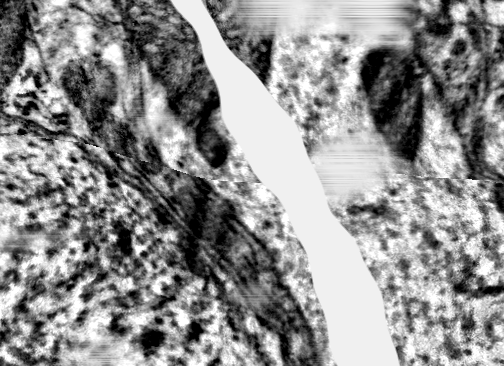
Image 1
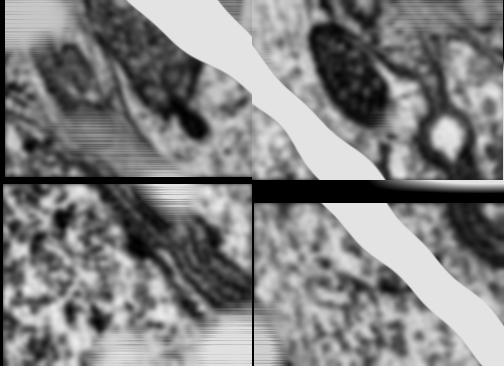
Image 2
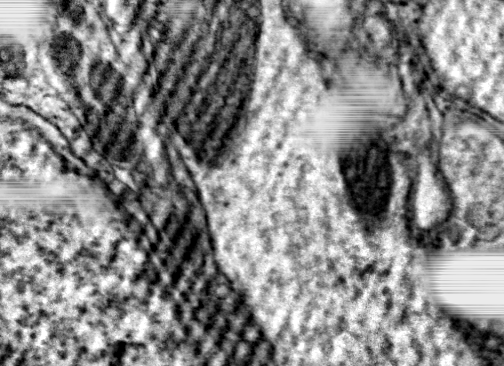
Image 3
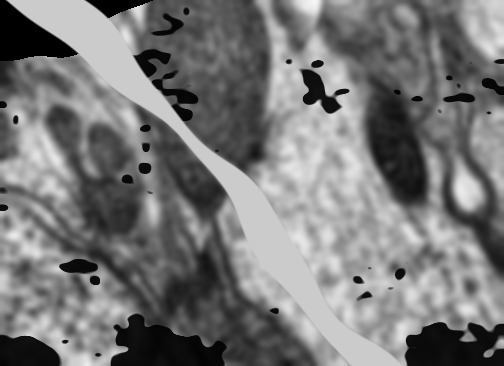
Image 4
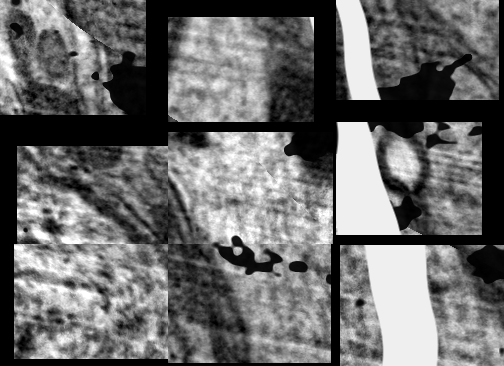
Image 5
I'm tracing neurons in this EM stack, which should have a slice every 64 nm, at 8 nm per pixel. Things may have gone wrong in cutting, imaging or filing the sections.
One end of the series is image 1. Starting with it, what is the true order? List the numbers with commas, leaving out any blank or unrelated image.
1, 2, 5, 4, 3

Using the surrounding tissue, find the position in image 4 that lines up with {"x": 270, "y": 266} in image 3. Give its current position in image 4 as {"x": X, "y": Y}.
{"x": 319, "y": 266}

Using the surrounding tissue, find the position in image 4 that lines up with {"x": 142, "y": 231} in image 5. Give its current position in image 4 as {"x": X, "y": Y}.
{"x": 149, "y": 297}

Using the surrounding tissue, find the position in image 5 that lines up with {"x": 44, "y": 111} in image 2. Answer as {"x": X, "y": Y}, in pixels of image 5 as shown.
{"x": 9, "y": 94}

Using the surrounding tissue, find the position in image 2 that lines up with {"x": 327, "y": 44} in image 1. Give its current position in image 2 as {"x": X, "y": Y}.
{"x": 277, "y": 7}

